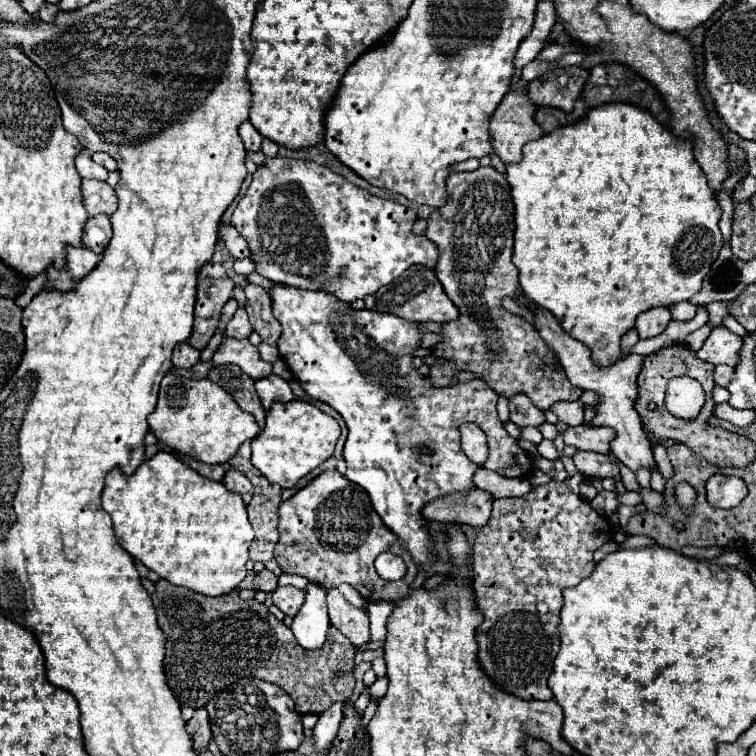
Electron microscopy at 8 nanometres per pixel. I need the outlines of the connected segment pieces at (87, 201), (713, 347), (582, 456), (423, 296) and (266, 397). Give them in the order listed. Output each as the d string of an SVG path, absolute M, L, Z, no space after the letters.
M82 181L82 197L84 197L84 205L88 215L98 215L98 213L106 213L112 215L118 207L118 197L116 191L104 183L104 181Z
M724 325L714 327L710 337L704 341L704 345L698 349L698 357L702 361L720 365L738 365L740 359L740 349L742 349L742 337L738 337L736 333L728 331Z
M576 451L576 455L572 457L576 469L586 475L586 477L616 477L618 475L618 467L602 453L588 453L588 451Z
M412 265L396 281L384 285L376 293L376 311L394 313L408 321L448 323L448 321L454 321L456 317L460 317L460 311L456 311L456 305L452 305L450 297L446 297L444 287L440 285L434 269L428 269L424 265Z
M268 375L264 379L256 379L254 387L256 387L256 393L260 395L260 401L262 401L262 405L264 405L266 411L270 409L270 405L274 401L288 403L288 401L294 399L288 381L282 379L282 377L278 377L278 375Z

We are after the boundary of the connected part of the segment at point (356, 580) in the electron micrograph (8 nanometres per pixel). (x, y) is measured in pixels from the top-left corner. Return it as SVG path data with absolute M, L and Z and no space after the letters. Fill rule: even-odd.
M336 469L320 473L304 489L280 505L278 531L280 539L274 549L274 559L282 571L304 575L308 581L322 587L338 587L342 583L352 587L364 585L368 591L372 591L372 601L386 599L398 603L408 595L408 587L418 573L406 547L372 509L368 493L360 485L348 481ZM382 551L398 553L404 559L408 571L402 579L384 581L376 573L374 559Z

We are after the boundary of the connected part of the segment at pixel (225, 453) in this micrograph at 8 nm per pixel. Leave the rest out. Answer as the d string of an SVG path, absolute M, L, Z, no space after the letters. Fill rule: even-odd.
M168 373L162 379L158 405L148 417L148 423L150 431L158 437L158 443L168 447L168 451L188 453L210 465L230 461L238 447L260 431L254 417L244 413L244 409L240 409L220 385L210 379L186 379L174 373Z

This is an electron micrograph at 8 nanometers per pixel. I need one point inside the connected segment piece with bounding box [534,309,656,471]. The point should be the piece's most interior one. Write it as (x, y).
(615, 385)

